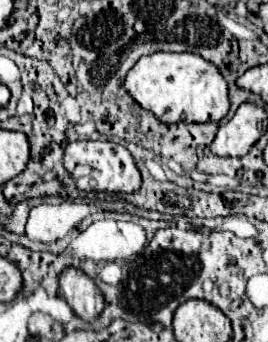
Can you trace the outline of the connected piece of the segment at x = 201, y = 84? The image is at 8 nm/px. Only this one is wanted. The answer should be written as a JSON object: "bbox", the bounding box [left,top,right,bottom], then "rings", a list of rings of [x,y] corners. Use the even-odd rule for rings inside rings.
{"bbox":[124,53,230,123],"rings":[[[152,53],[140,57],[128,71],[124,81],[126,91],[162,123],[206,123],[220,121],[230,109],[228,83],[214,63],[208,63],[196,53]]]}

